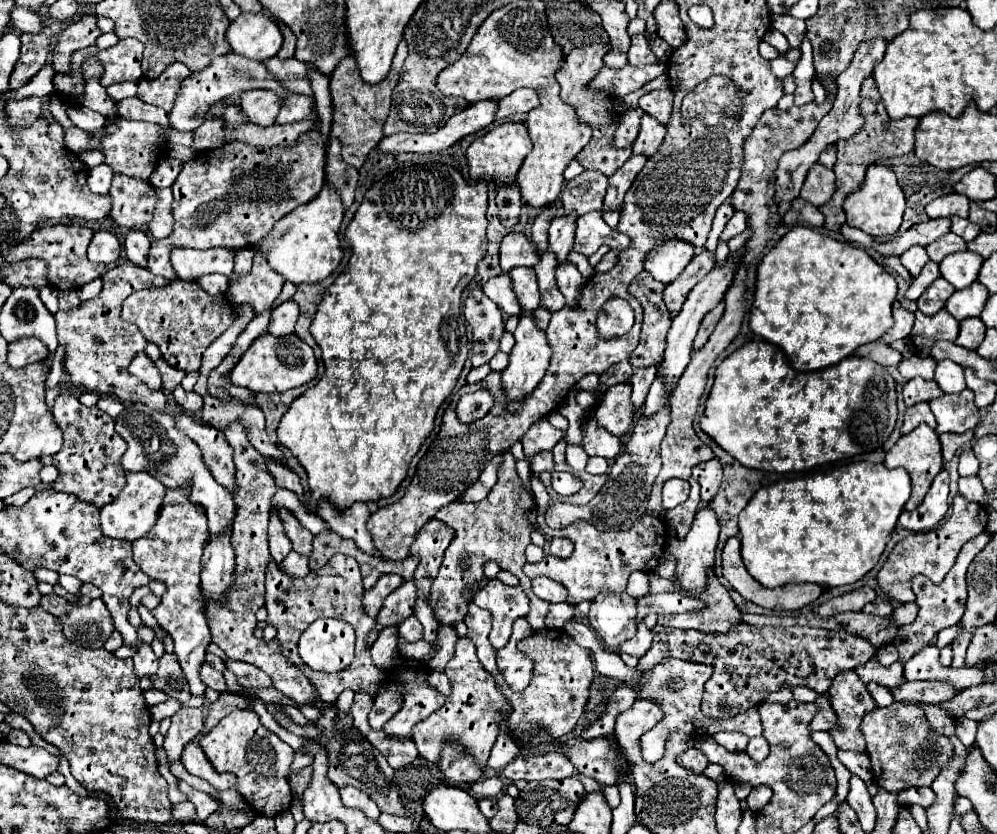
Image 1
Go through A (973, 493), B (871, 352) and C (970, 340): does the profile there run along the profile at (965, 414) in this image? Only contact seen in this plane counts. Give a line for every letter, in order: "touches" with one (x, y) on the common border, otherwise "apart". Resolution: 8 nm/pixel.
A: apart
B: apart
C: apart

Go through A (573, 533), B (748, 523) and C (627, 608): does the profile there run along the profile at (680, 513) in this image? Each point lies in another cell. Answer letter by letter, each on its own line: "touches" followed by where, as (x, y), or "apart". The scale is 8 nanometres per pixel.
A: touches (666, 523)
B: apart
C: apart

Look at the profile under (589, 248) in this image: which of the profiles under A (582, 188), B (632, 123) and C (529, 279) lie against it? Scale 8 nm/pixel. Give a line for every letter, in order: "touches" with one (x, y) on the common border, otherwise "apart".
A: touches (588, 212)
B: apart
C: apart

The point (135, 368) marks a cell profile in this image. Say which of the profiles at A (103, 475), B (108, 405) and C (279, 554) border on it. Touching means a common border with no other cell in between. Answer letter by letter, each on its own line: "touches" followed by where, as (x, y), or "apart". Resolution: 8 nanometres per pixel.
A: apart
B: apart
C: apart

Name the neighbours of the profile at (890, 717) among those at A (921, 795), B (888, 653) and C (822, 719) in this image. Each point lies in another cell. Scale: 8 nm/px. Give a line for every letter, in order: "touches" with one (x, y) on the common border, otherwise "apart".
A: touches (912, 786)
B: apart
C: apart

